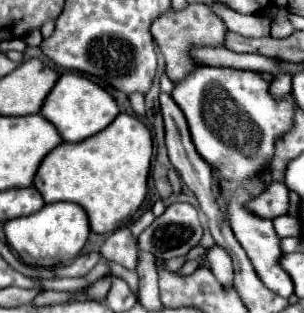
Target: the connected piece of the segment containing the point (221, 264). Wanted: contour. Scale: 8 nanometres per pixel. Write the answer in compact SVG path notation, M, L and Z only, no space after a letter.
M214 244L206 254L206 260L210 264L212 274L222 284L232 284L234 272L232 272L232 256L218 244Z

